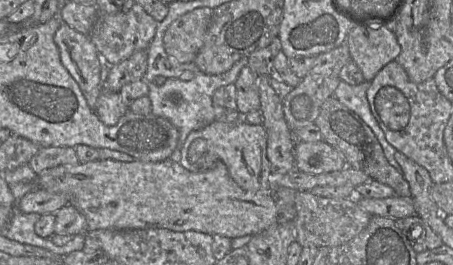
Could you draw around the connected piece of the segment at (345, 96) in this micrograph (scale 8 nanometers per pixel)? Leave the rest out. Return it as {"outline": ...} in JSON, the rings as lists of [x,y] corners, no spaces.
{"outline":[[[341,81],[336,87],[333,97],[350,110],[354,111],[371,128],[378,139],[387,161],[398,171],[400,165],[395,159],[396,149],[387,141],[385,134],[373,116],[367,100],[367,90],[371,82],[364,81],[359,85],[350,85]]]}

